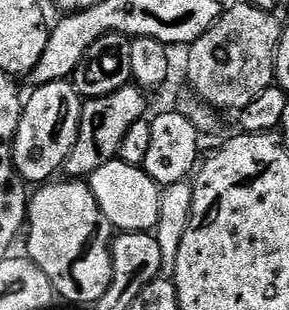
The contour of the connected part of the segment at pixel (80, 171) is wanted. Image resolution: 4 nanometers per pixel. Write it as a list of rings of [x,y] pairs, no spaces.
[[[129,86],[114,90],[114,94],[106,94],[102,98],[85,99],[78,138],[74,142],[74,150],[70,150],[63,171],[72,178],[91,178],[98,166],[106,166],[106,162],[117,159],[122,138],[126,138],[126,130],[130,130],[134,122],[145,119],[148,100],[144,96],[147,96],[145,89]]]

